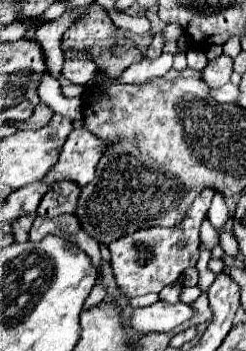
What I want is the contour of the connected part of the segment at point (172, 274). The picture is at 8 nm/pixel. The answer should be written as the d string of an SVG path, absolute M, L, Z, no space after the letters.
M204 188L200 192L200 196L192 202L192 206L186 212L186 218L174 226L174 228L146 228L146 230L138 230L134 234L122 236L118 238L118 242L110 244L110 254L112 254L112 270L116 276L116 284L118 288L126 294L126 296L142 296L148 292L160 292L164 286L178 282L180 274L186 268L196 266L198 262L198 230L200 224L210 208L214 190L212 188Z

